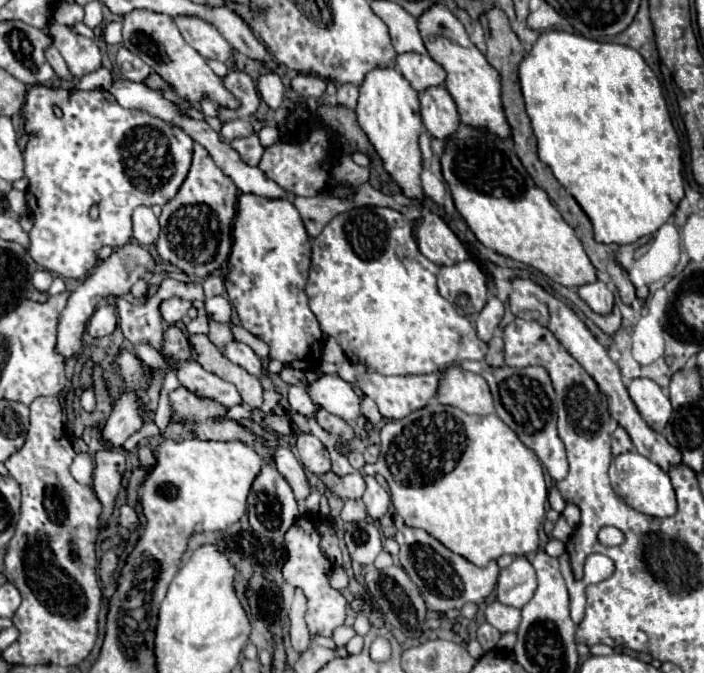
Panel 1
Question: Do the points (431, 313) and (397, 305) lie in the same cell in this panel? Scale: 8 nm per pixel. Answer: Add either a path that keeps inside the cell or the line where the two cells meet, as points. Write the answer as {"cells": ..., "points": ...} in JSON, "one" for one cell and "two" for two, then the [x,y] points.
{"cells":"one","points":[[414,305]]}

